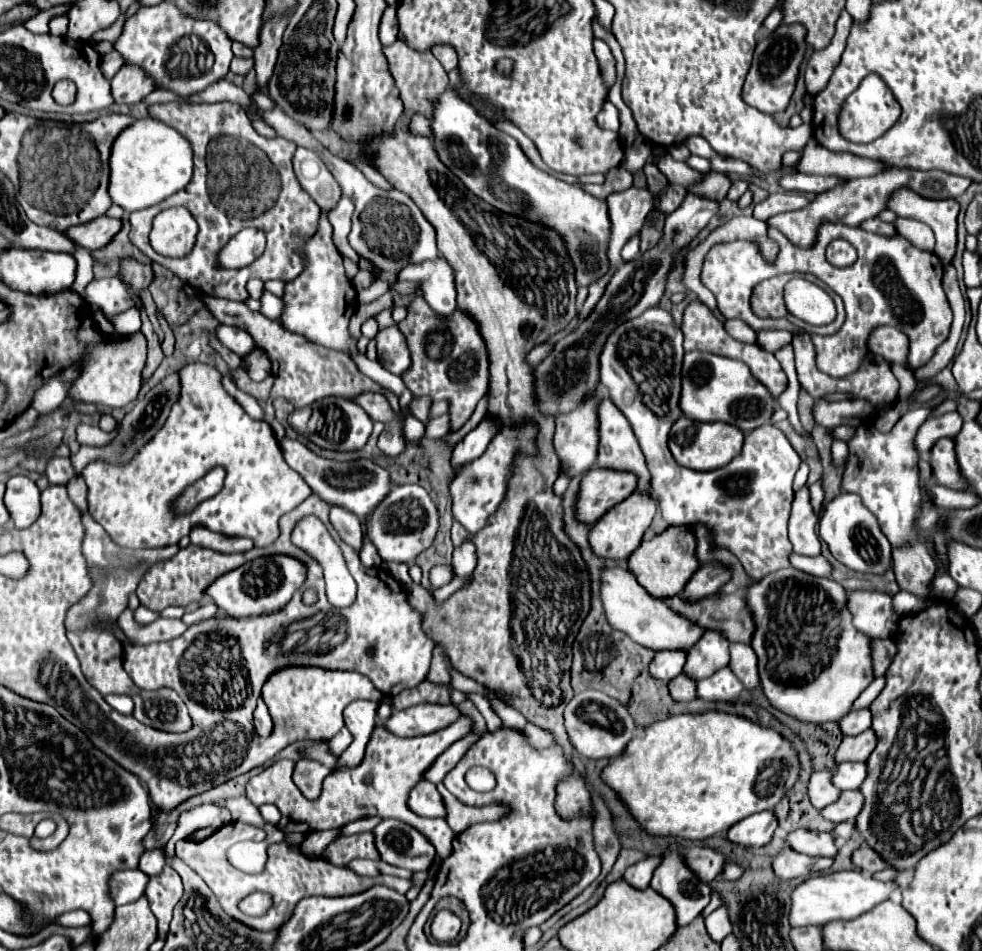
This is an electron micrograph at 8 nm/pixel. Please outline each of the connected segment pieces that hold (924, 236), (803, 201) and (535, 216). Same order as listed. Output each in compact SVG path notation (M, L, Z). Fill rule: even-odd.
M900 217L894 221L894 225L896 225L898 233L900 233L904 239L908 239L914 247L932 251L932 247L934 247L934 233L932 233L930 227L918 223L918 221L900 219Z
M776 193L776 195L770 195L766 197L764 201L760 201L756 207L754 207L754 217L760 219L760 221L768 221L770 217L778 215L778 213L786 213L786 211L796 211L796 209L802 209L804 205L808 205L810 201L800 195L800 193Z
M448 89L436 103L436 113L434 113L434 121L432 121L432 129L434 129L434 149L438 151L442 163L480 199L484 199L486 203L494 205L498 211L502 213L514 213L516 217L526 217L528 221L538 221L544 223L548 229L554 229L558 235L562 235L562 241L566 245L566 253L570 253L570 261L574 265L576 271L576 285L578 287L588 287L590 283L594 283L596 279L600 279L602 275L608 273L608 239L610 239L610 215L608 215L608 207L606 201L596 199L594 195L586 193L582 187L578 185L568 185L544 171L540 171L538 167L530 165L530 161L526 159L526 155L522 153L522 149L518 149L518 143L502 133L500 129L496 129L494 125L490 125L484 117L480 117L476 113L474 107L470 107L468 103L464 103L462 99L458 99L458 95Z

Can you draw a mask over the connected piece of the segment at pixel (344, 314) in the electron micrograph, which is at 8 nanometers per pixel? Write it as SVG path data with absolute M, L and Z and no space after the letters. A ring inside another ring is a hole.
M326 215L320 217L318 233L310 241L306 241L304 257L306 257L306 271L300 277L296 277L294 281L286 283L286 293L282 297L286 309L284 309L284 315L280 317L280 321L284 323L286 329L300 333L308 341L314 341L316 345L336 349L336 351L346 351L354 359L360 373L368 375L382 387L394 391L398 397L404 393L404 397L400 397L400 407L406 411L412 401L412 393L410 393L410 389L406 389L402 377L388 373L386 369L382 369L382 365L378 361L370 361L366 357L366 353L360 353L356 349L356 339L350 337L350 333L348 333L348 321L350 321L354 309L358 307L356 291L344 273L342 255L338 253L338 249L332 243L332 225L328 223Z

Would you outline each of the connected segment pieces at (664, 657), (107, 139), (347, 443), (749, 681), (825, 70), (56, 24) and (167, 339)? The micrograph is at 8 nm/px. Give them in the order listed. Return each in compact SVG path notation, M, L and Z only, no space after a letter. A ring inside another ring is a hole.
M666 649L666 651L658 651L652 665L650 665L650 673L656 679L664 679L670 681L674 679L678 673L682 673L682 665L686 663L686 651L678 651L678 649Z
M104 115L104 145L96 145L98 151L100 151L100 159L104 163L104 167L108 165L108 159L110 159L110 149L112 149L112 143L114 139L128 127L132 125L134 119L130 115Z
M324 397L322 401L314 401L302 409L294 409L294 413L288 417L288 423L294 431L306 435L318 447L334 451L362 449L372 433L372 419L366 415L366 411L352 399L344 397Z
M730 645L730 669L742 681L744 689L756 689L760 685L758 667L756 667L756 653L750 645Z
M844 11L844 13L840 15L838 23L836 23L836 31L830 45L828 45L826 49L822 49L822 51L816 51L816 53L810 57L810 61L808 61L808 65L806 65L806 73L804 73L804 77L806 77L806 87L808 87L808 93L810 93L810 95L816 95L816 93L828 83L828 79L830 79L834 67L838 65L838 61L840 61L846 47L846 41L852 23L851 15L847 11Z
M56 15L50 19L50 33L66 35L68 31L68 15Z
M157 310L157 318L162 330L165 332L164 340L161 342L161 348L165 356L170 356L174 352L175 338L161 311Z

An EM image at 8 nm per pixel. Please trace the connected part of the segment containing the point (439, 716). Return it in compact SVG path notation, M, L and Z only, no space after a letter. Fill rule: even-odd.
M414 705L404 711L394 711L386 727L400 737L418 737L440 731L460 717L454 705Z

